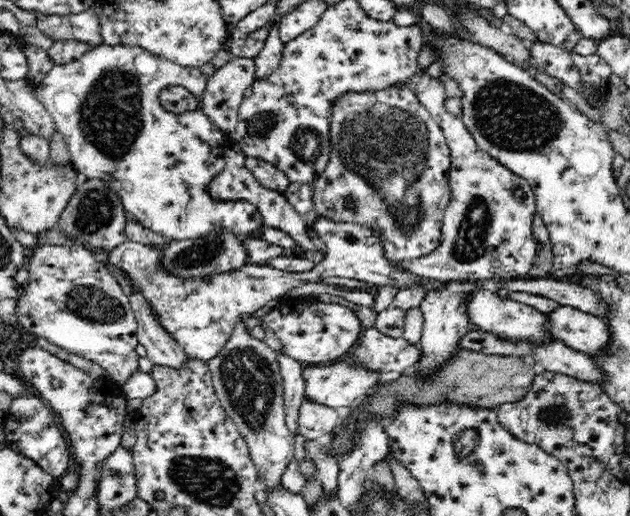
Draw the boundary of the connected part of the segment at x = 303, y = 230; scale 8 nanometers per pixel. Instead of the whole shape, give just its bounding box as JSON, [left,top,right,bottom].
[207,144,325,264]

